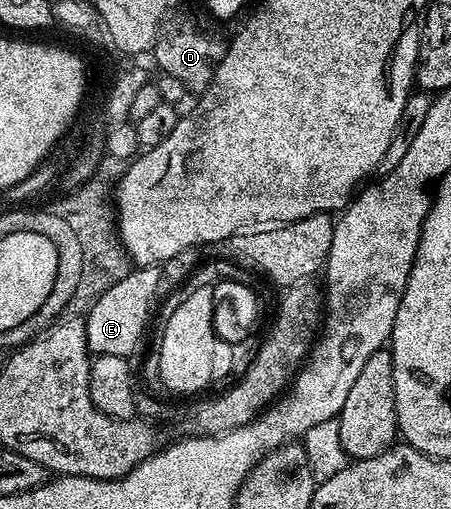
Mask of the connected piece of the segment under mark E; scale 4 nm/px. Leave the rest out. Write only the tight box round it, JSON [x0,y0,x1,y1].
[87,266,159,356]

